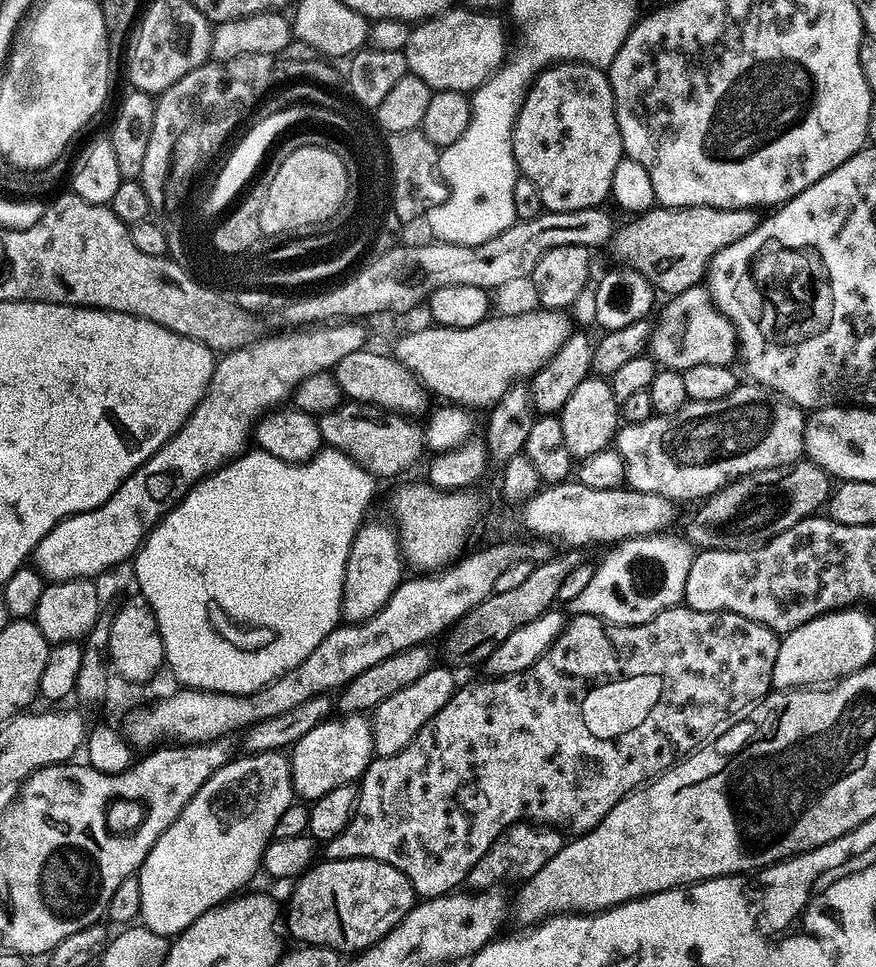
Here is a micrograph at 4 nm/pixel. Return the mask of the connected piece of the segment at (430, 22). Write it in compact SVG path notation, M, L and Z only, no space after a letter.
M453 6L447 12L417 23L409 31L403 53L408 71L422 78L437 92L454 90L471 93L480 87L503 63L506 55L504 28L499 15L474 12L467 6Z

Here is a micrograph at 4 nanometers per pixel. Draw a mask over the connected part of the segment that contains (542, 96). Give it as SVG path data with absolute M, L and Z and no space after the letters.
M557 62L545 68L528 88L524 104L520 107L519 114L516 115L514 130L512 131L512 153L516 159L516 167L519 175L523 179L534 182L534 187L538 189L538 194L542 198L547 211L573 212L574 210L586 210L587 208L600 208L603 205L603 200L607 201L612 195L614 166L618 166L618 162L625 159L624 143L620 137L618 122L616 121L616 103L614 102L614 94L612 93L612 87L607 75L594 65L583 62Z

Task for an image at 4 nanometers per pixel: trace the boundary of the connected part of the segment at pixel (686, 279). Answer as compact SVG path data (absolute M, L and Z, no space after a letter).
M653 206L648 212L639 213L629 224L624 224L612 236L612 252L619 263L626 268L641 272L657 293L676 296L697 287L701 283L709 261L718 250L722 250L738 238L746 235L758 223L758 216L752 210L733 210L731 208L711 208L694 206L693 208L662 208Z

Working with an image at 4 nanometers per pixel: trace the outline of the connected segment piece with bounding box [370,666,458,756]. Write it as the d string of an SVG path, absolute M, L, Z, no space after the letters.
M431 666L417 681L402 686L396 693L390 694L371 710L372 750L376 756L393 756L394 753L400 752L414 739L418 730L422 730L422 726L432 723L438 710L442 710L442 706L446 706L446 702L458 687L458 681L452 677L453 669L451 667L443 667Z

